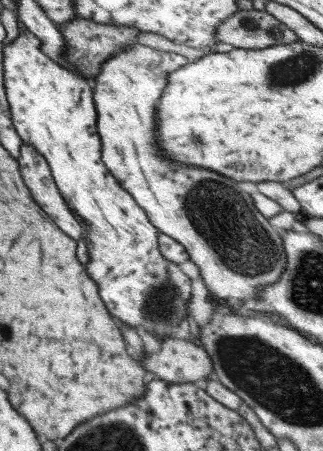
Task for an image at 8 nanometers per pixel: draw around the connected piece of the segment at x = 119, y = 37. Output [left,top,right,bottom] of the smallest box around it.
[58,18,140,78]

